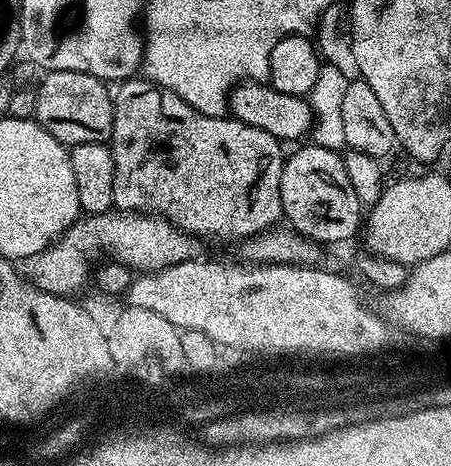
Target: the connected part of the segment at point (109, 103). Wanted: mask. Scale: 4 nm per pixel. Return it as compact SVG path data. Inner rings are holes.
M59 70L45 72L37 93L35 119L58 142L66 146L95 142L104 144L113 139L113 97L106 81L96 80L91 74Z

